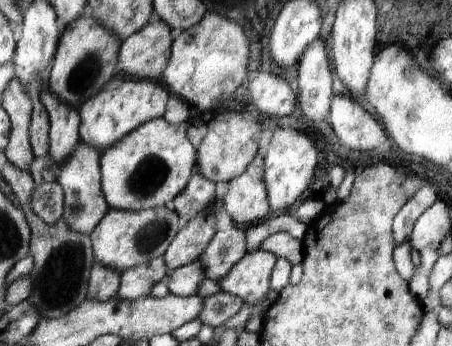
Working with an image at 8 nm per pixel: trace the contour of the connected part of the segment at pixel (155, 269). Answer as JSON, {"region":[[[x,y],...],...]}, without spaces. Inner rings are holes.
{"region":[[[163,257],[125,269],[120,274],[119,298],[135,300],[151,294],[151,287],[167,274],[167,269]]]}

